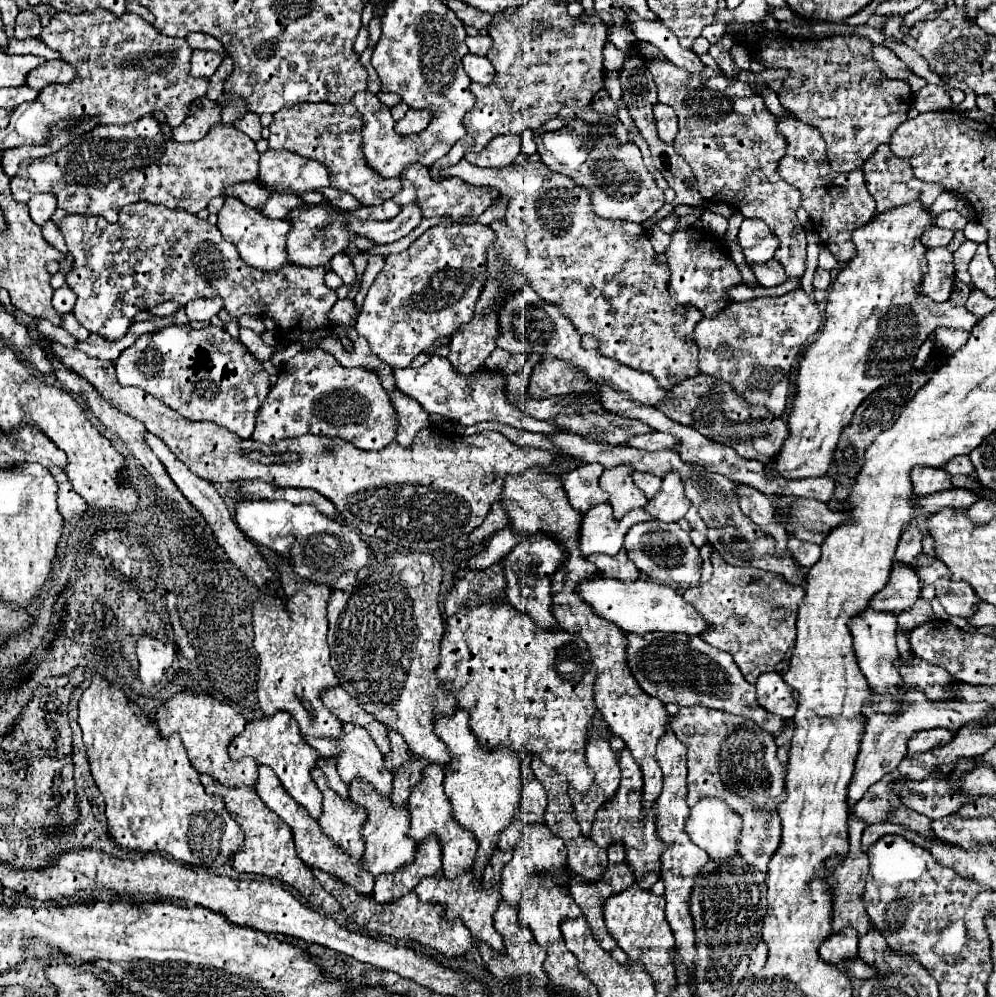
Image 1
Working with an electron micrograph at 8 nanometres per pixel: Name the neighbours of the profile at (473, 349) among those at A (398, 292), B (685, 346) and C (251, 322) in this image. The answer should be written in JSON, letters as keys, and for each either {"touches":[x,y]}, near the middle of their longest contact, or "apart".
{"A":{"touches":[484,283]},"B":{"touches":[525,249]},"C":"apart"}

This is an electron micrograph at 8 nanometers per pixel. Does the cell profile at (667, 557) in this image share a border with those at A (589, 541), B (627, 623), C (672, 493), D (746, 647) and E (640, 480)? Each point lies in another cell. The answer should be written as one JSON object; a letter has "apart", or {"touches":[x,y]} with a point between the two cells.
{"A":{"touches":[630,527]},"B":{"touches":[663,583]},"C":{"touches":[662,521]},"D":{"touches":[692,585]},"E":"apart"}

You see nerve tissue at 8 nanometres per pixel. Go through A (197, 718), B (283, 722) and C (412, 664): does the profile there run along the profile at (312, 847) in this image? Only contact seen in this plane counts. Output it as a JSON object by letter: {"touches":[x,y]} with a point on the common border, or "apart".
{"A":{"touches":[257,776]},"B":{"touches":[287,792]},"C":"apart"}

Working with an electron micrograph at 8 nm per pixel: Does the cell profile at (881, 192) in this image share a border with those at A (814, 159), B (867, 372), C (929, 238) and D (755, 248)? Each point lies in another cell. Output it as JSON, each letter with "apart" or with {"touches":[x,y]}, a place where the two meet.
{"A":{"touches":[868,189]},"B":{"touches":[905,204]},"C":"apart","D":"apart"}

